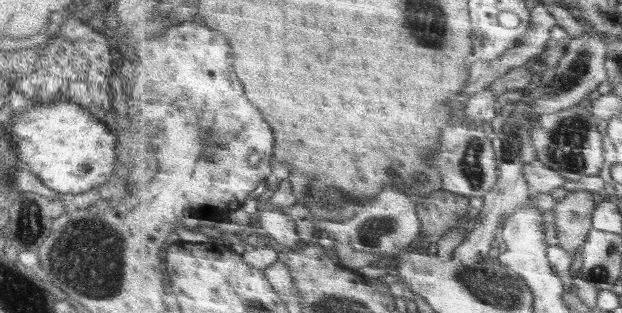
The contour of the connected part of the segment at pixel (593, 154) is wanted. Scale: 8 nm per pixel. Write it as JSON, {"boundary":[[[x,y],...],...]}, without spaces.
{"boundary":[[[574,106],[558,113],[536,115],[536,127],[532,131],[538,159],[556,169],[568,181],[580,181],[586,175],[600,175],[606,163],[605,136],[592,107]]]}

